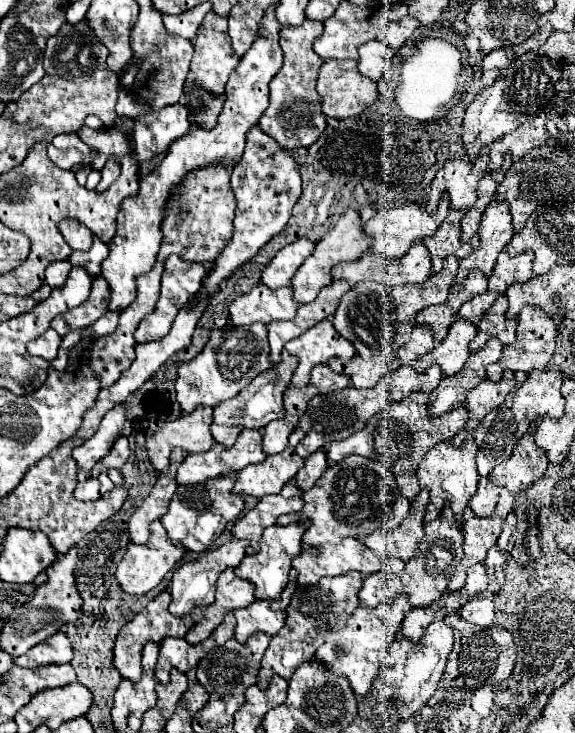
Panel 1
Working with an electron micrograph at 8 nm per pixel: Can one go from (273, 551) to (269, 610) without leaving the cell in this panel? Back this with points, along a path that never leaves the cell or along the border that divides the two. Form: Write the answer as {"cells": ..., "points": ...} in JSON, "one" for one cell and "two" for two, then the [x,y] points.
{"cells":"two","points":[[256,600],[280,600],[280,598],[282,597],[282,592],[288,585],[288,576],[292,568]]}

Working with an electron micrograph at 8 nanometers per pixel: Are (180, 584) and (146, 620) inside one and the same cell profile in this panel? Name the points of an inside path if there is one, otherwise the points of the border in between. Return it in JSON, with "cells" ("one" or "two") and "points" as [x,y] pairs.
{"cells":"two","points":[[167,590],[172,597],[169,611],[173,615],[184,617],[191,613],[194,608],[203,609]]}

